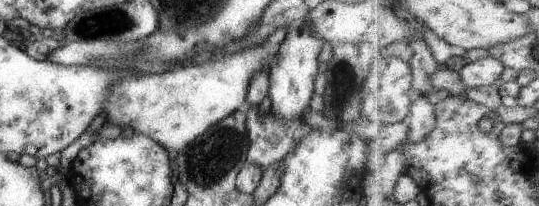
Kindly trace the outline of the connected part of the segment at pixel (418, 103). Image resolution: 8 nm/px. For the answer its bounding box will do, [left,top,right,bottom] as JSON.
[404,96,437,144]

